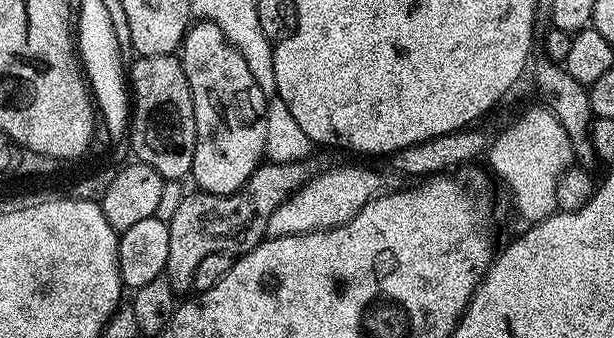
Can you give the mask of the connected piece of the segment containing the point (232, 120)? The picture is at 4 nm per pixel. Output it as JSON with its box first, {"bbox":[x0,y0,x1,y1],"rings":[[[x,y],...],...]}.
{"bbox":[178,22,269,194],"rings":[[[196,22],[184,34],[184,43],[178,49],[180,65],[186,74],[186,82],[190,82],[190,94],[194,102],[194,118],[196,119],[196,145],[194,146],[194,162],[191,179],[196,179],[195,187],[201,192],[218,194],[234,194],[247,182],[265,159],[266,118],[269,97],[254,82],[254,74],[250,74],[250,66],[246,66],[246,58],[238,54],[238,50],[218,30],[218,26],[207,22]]]}

